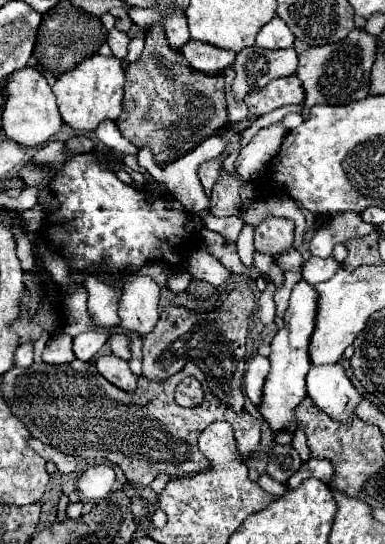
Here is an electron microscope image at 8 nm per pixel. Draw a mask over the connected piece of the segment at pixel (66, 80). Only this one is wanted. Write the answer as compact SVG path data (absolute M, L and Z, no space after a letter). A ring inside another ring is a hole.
M92 54L84 58L74 70L60 74L52 92L58 100L58 110L62 120L76 130L96 130L102 120L118 120L122 112L122 92L124 92L124 66L116 56Z

